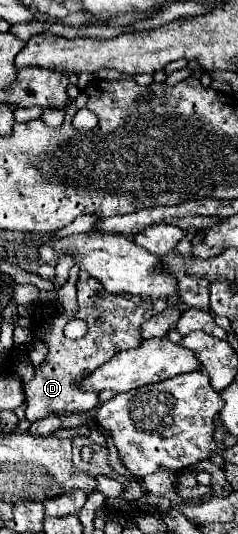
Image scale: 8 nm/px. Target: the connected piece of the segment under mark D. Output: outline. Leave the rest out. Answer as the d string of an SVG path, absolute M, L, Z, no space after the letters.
M86 271L80 273L80 286L77 291L77 300L80 303L80 319L84 319L88 323L88 333L78 339L72 341L64 335L64 325L68 323L68 315L60 309L48 311L40 309L38 315L38 323L40 329L44 331L42 343L48 347L48 355L42 361L42 365L36 367L34 377L30 381L22 383L22 391L26 397L26 419L30 423L54 415L54 413L88 413L90 409L94 409L98 405L98 395L96 393L82 393L76 389L76 383L86 377L88 373L92 373L96 367L104 365L106 361L110 361L114 357L114 353L122 351L122 349L132 349L140 345L140 325L150 319L154 313L160 313L168 307L166 299L158 299L152 303L150 309L138 307L134 311L126 311L126 309L118 309L114 307L112 299L114 295L104 291L104 287L100 287L100 281L92 279Z

